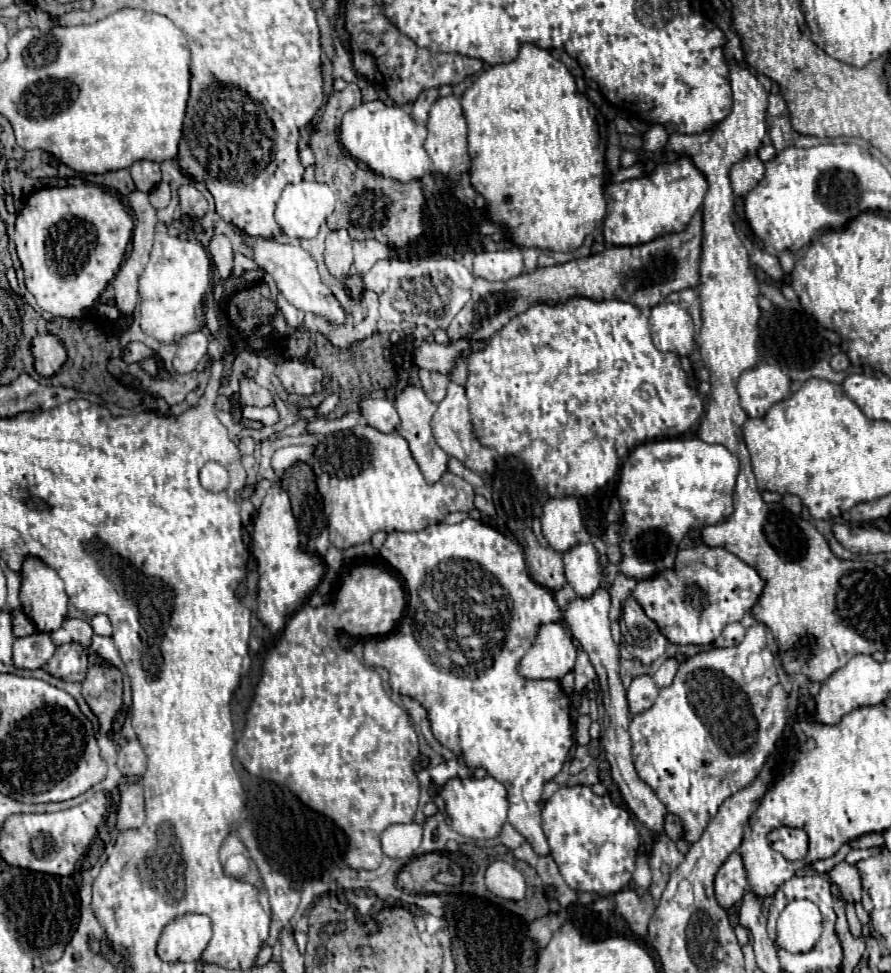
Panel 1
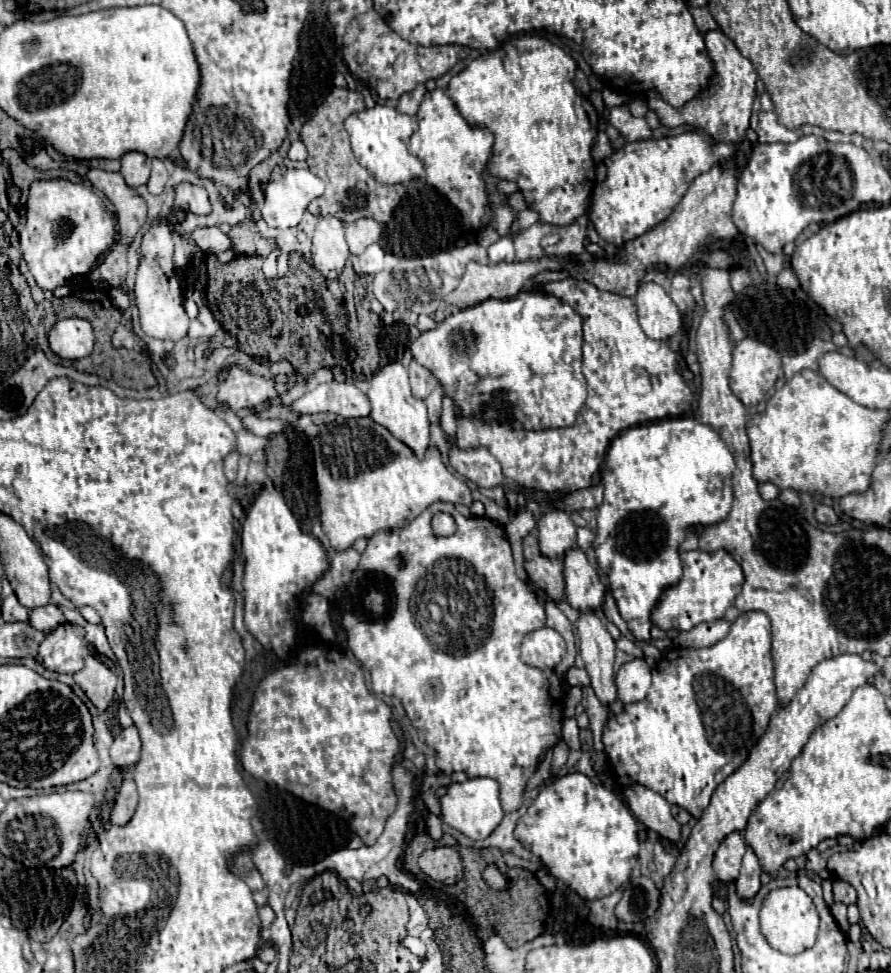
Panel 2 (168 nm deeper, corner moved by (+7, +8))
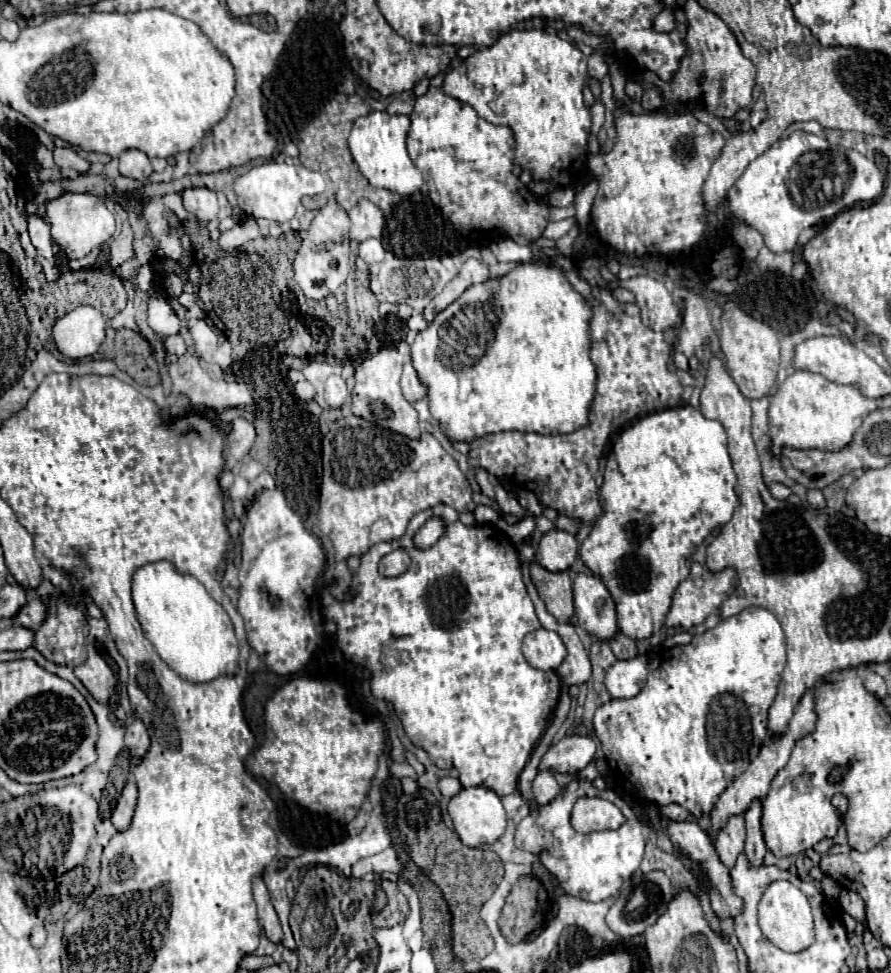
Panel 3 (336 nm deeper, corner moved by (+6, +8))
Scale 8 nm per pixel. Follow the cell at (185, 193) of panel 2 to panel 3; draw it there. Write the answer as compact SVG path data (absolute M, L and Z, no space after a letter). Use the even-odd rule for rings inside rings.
M187 188L183 190L183 206L189 214L197 216L199 222L209 222L217 218L219 204L217 194L209 188Z

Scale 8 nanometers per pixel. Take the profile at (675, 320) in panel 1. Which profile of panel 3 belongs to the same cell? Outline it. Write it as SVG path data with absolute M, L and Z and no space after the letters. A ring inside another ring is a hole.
M635 276L623 286L635 294L635 302L641 308L641 320L655 332L663 332L681 324L681 312L675 306L669 290L663 282L649 276Z

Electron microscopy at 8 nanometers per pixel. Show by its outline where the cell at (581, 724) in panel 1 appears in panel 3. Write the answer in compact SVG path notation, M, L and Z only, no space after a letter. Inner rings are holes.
M565 736L557 744L549 746L545 756L541 758L539 770L577 774L595 760L595 750L597 744L591 736Z

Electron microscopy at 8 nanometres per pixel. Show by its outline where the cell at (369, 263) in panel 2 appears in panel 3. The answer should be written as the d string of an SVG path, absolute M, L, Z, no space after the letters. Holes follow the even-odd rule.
M367 238L359 244L359 256L367 262L367 264L373 264L373 262L381 262L383 260L383 246L381 246L381 240L377 238Z

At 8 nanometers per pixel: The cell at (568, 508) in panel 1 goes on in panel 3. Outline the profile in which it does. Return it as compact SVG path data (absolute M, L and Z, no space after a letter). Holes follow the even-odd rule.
M555 528L547 534L543 534L535 560L551 572L563 572L575 564L577 548L579 548L579 544L573 534L567 534L563 530Z

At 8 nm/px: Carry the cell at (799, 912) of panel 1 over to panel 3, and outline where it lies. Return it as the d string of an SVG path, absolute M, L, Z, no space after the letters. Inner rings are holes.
M773 882L761 902L759 902L759 926L763 934L781 950L785 952L801 952L813 942L813 918L811 918L811 906L805 898L805 894L791 886L791 882Z

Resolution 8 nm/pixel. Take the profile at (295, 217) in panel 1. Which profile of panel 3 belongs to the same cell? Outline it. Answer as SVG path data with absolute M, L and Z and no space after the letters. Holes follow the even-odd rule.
M263 162L253 166L247 174L239 176L233 182L233 190L237 194L237 204L245 214L253 214L255 218L267 218L275 222L287 222L295 216L295 210L303 196L315 196L325 192L327 182L321 172L307 170L305 166L285 164L285 162Z

